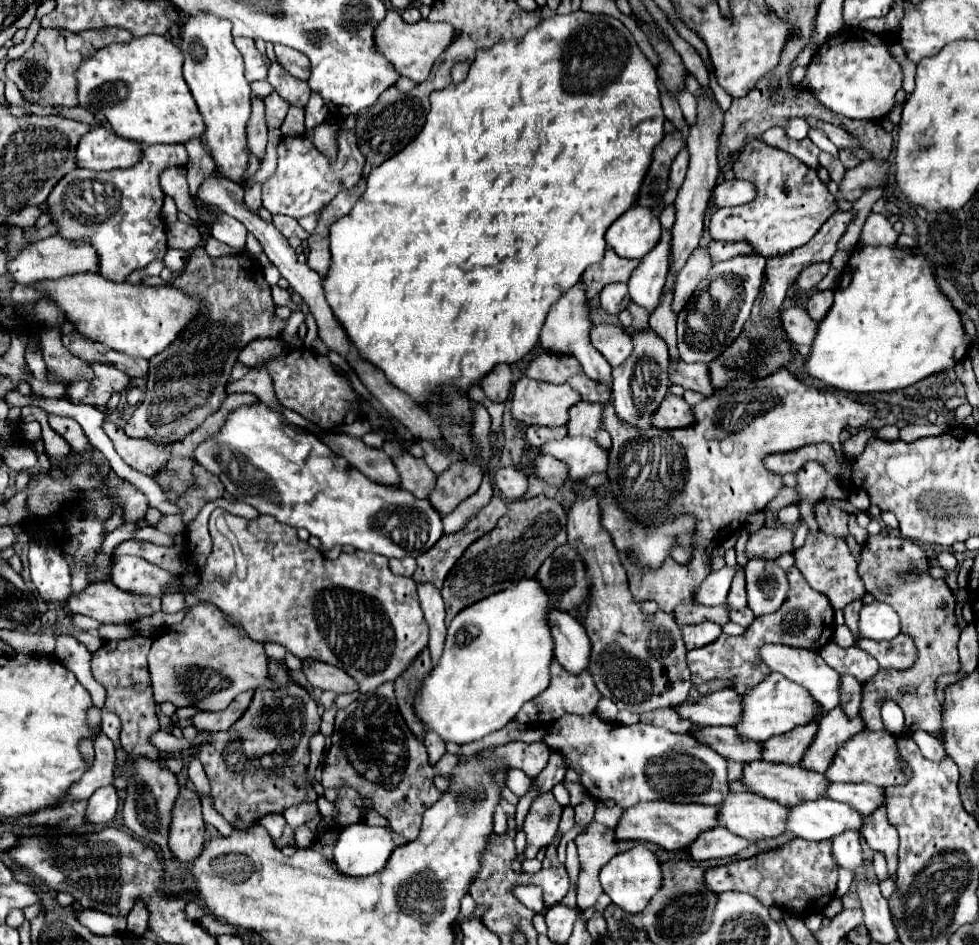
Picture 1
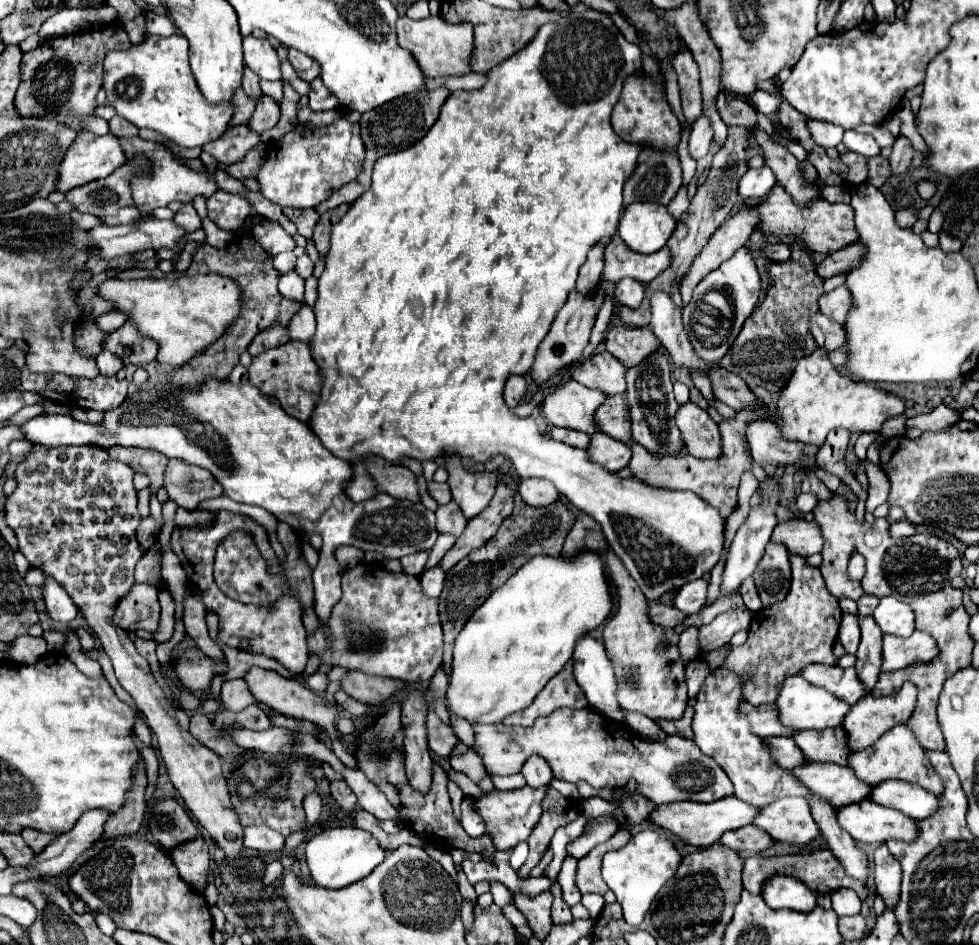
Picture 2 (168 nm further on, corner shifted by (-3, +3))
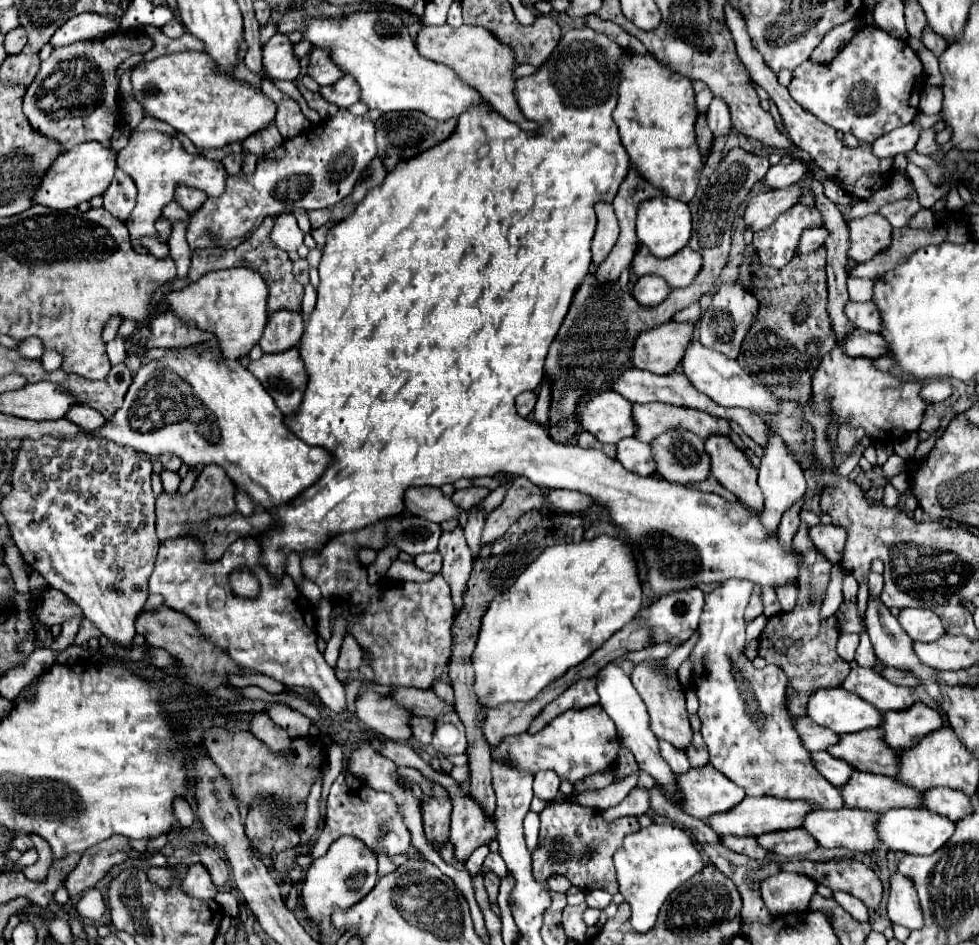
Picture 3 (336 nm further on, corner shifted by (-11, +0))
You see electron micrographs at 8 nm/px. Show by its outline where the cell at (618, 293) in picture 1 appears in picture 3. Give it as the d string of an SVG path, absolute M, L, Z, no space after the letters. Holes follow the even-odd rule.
M643 275L637 279L631 293L635 295L635 301L641 307L655 307L669 295L669 291L671 291L671 287L667 283L663 283L661 277Z

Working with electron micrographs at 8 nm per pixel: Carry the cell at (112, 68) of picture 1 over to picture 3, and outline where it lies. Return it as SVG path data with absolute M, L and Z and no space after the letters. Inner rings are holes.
M181 51L157 57L153 61L141 61L131 71L131 85L133 99L143 107L145 115L169 123L175 131L187 135L197 149L217 149L233 141L243 141L275 119L275 105L271 99L247 83L239 83L231 75L215 75L213 63L203 51Z

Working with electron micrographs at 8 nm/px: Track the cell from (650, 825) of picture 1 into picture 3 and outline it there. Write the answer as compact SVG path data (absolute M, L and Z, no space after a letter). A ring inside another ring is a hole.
M745 797L739 805L733 807L733 811L725 811L723 815L709 815L707 825L719 835L761 835L769 831L781 831L781 829L795 829L803 823L803 815L817 809L809 801L789 801L789 799L773 799L773 797Z

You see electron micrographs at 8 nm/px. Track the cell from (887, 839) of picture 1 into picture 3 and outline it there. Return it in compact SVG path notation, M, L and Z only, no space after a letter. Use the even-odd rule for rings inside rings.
M895 871L889 879L887 913L893 923L903 925L907 929L921 929L923 927L923 915L921 915L915 885L901 871Z

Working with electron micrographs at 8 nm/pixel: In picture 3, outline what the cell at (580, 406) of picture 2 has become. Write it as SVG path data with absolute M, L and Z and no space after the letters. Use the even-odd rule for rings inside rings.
M603 391L579 405L579 425L601 443L617 443L635 433L631 403L615 391Z

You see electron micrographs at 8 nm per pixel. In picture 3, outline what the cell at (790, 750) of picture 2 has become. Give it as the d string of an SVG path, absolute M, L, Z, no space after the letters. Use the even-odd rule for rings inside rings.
M817 751L817 753L811 753L811 763L815 763L817 771L827 777L827 781L835 787L841 787L849 781L851 773L853 773L853 767L847 765L845 761L841 759L835 759L831 757L827 751Z

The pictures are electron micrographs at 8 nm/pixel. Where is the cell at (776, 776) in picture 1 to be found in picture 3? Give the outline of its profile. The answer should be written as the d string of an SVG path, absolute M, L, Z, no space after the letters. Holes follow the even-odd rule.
M855 771L847 781L847 787L839 787L839 791L845 805L851 809L881 813L895 807L921 807L917 789L885 775Z

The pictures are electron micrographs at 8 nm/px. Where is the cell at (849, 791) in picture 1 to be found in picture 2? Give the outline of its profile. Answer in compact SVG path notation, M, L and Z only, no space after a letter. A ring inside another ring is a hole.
M887 780L875 786L871 798L887 804L887 808L899 808L917 820L929 818L939 810L939 798L935 794L903 780Z

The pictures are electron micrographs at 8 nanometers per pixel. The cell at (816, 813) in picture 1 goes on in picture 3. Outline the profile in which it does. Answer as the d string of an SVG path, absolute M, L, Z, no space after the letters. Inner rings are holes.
M891 809L879 813L879 819L875 823L879 841L893 851L903 851L911 855L931 855L931 851L937 851L953 833L955 823L947 817L941 817L927 809Z

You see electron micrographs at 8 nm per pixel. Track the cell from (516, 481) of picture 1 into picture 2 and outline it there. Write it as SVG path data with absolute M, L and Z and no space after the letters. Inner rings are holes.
M521 480L519 494L529 506L549 506L561 498L559 490L547 480Z

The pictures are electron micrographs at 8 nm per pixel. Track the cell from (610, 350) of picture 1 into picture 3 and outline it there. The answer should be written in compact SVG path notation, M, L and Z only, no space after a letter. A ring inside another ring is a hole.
M667 321L651 331L641 331L635 339L631 363L637 369L645 369L657 375L667 375L675 371L693 335L691 323Z

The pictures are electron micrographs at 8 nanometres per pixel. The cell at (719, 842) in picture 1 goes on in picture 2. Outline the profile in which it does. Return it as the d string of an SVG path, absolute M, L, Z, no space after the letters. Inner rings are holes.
M743 826L735 832L727 832L721 838L721 844L735 848L743 856L755 856L755 854L771 848L775 844L775 838L771 838L767 832L763 832L757 826Z

